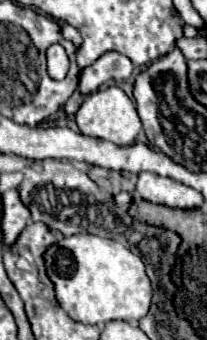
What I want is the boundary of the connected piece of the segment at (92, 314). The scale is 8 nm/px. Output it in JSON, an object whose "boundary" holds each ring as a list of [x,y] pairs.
{"boundary":[[[78,234],[58,240],[48,248],[44,254],[46,270],[50,280],[56,286],[56,298],[60,306],[78,322],[82,324],[106,324],[110,320],[126,320],[126,322],[138,322],[148,314],[150,302],[152,302],[152,282],[146,276],[146,266],[140,260],[140,256],[132,254],[126,246],[122,246],[116,240],[92,236],[92,234]]]}

